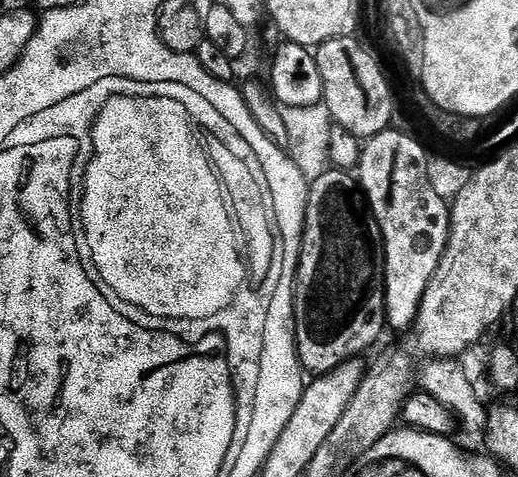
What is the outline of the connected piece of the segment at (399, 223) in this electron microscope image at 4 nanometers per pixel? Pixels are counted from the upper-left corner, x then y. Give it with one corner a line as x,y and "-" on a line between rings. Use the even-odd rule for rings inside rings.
387,128
384,131
378,133
376,136
371,137
363,147
362,156
360,160
360,166
358,169
358,179
361,183
361,187
364,189
365,196
368,199
368,204
372,208
373,214
377,222
380,224
380,228
384,231
384,306
385,306
385,321
390,328
396,330
403,330
403,332
409,331
413,322
417,318
417,312
421,306
421,300
425,296
426,286
429,285
430,278
433,277
435,270
438,268
438,264
441,262
442,254
445,252
445,247
448,244
449,230
451,228
451,207
449,201
438,192
433,186
433,182
429,178
429,162
430,154
427,153
425,148
419,143
417,137
412,136
406,138
401,129
-
390,182
396,182
396,188
392,192
392,204
396,204
394,209
390,212
387,204
390,204

